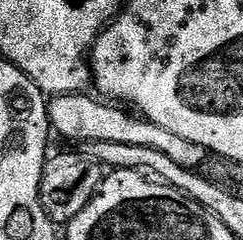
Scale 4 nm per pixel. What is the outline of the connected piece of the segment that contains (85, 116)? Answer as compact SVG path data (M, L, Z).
M84 92L67 93L58 97L50 96L48 98L49 127L56 136L58 133L63 140L79 141L81 145L89 145L91 143L127 143L127 147L151 147L154 151L163 151L163 155L168 155L173 162L179 163L179 167L195 170L202 168L201 164L204 163L205 157L207 158L207 151L203 147L199 147L199 143L191 143L191 139L182 139L182 137L175 135L172 131L166 131L163 127L145 120L144 117L134 115L128 108L118 107L116 104L110 103L100 96L89 96L88 92Z

